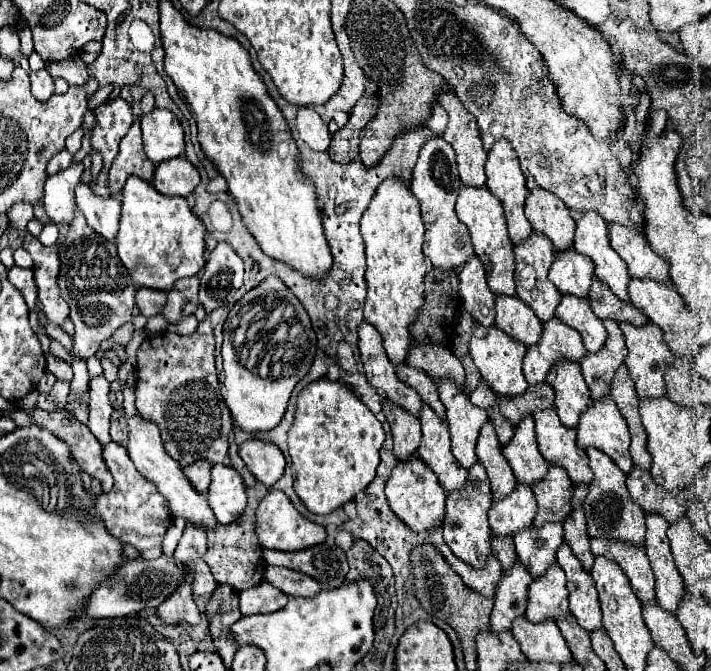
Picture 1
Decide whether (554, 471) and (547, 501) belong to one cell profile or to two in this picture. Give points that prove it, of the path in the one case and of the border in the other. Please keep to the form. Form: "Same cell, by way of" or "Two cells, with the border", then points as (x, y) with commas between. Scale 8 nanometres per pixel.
Same cell, by way of (559, 480)

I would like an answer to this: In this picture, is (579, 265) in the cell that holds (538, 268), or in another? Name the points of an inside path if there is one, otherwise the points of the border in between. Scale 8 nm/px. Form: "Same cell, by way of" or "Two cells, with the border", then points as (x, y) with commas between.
Two cells, with the border (555, 251), (555, 256), (549, 271), (549, 277), (550, 280), (554, 283), (554, 286), (558, 288), (558, 290), (563, 295)

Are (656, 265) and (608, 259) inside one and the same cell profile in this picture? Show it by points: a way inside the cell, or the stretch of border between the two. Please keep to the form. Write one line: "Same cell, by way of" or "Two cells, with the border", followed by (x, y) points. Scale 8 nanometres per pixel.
Two cells, with the border (608, 223), (610, 246), (614, 248), (614, 250), (618, 252), (618, 254), (621, 256), (621, 259), (624, 262), (626, 262), (628, 272), (631, 277)

